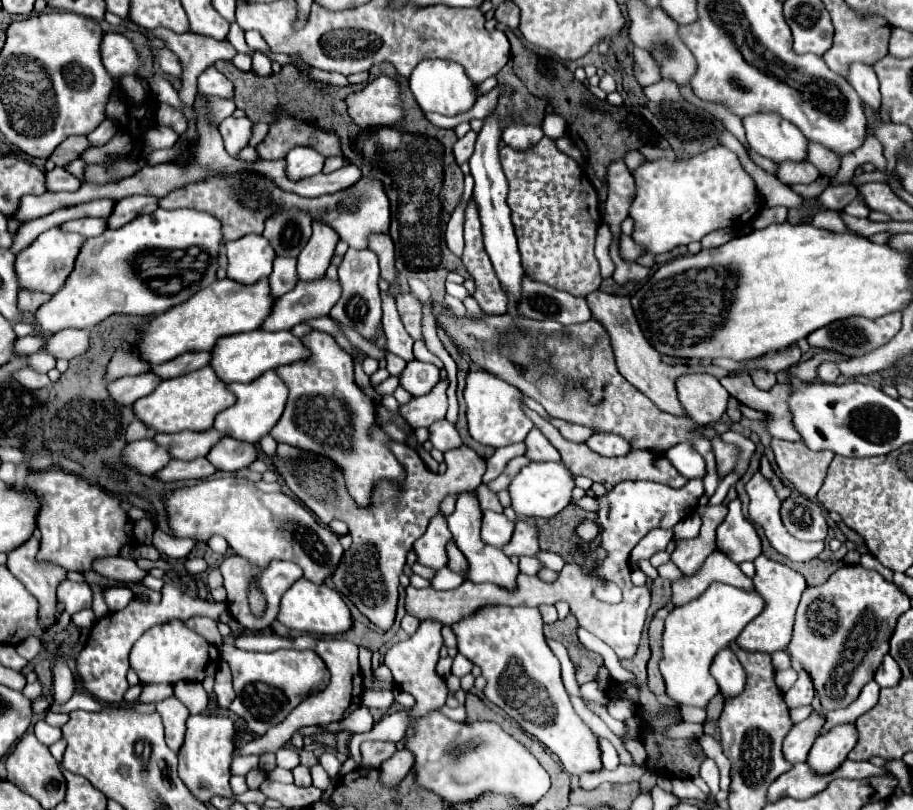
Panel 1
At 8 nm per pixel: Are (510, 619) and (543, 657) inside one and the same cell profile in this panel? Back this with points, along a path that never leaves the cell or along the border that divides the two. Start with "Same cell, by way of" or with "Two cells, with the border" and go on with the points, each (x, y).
Same cell, by way of (522, 637)

